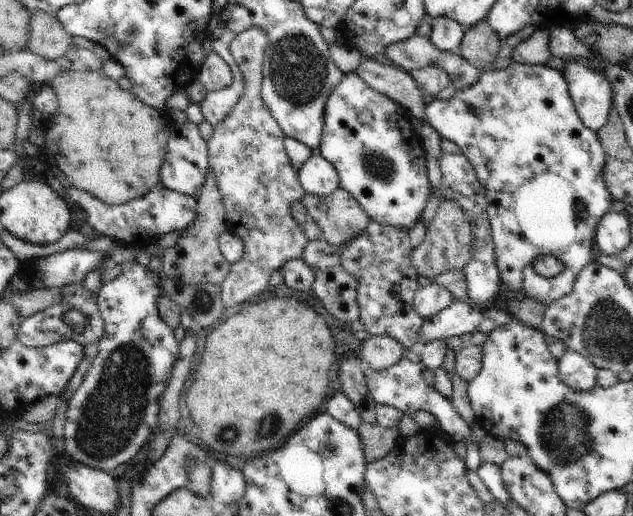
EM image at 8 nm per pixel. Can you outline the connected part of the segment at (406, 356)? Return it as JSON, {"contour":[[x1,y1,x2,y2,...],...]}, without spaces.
{"contour":[[410,348,404,351,402,358,395,365,377,371,367,371,365,379,370,396,377,404,399,408,404,415,414,415,418,410,426,410,426,412,430,412,432,416,435,416,436,422,440,424,445,433,449,434,454,444,460,440,465,442,468,437,471,437,469,424,456,413,451,400,444,398,439,392,436,392,434,387,426,384,422,374,424,368,420,359,418,349]]}

